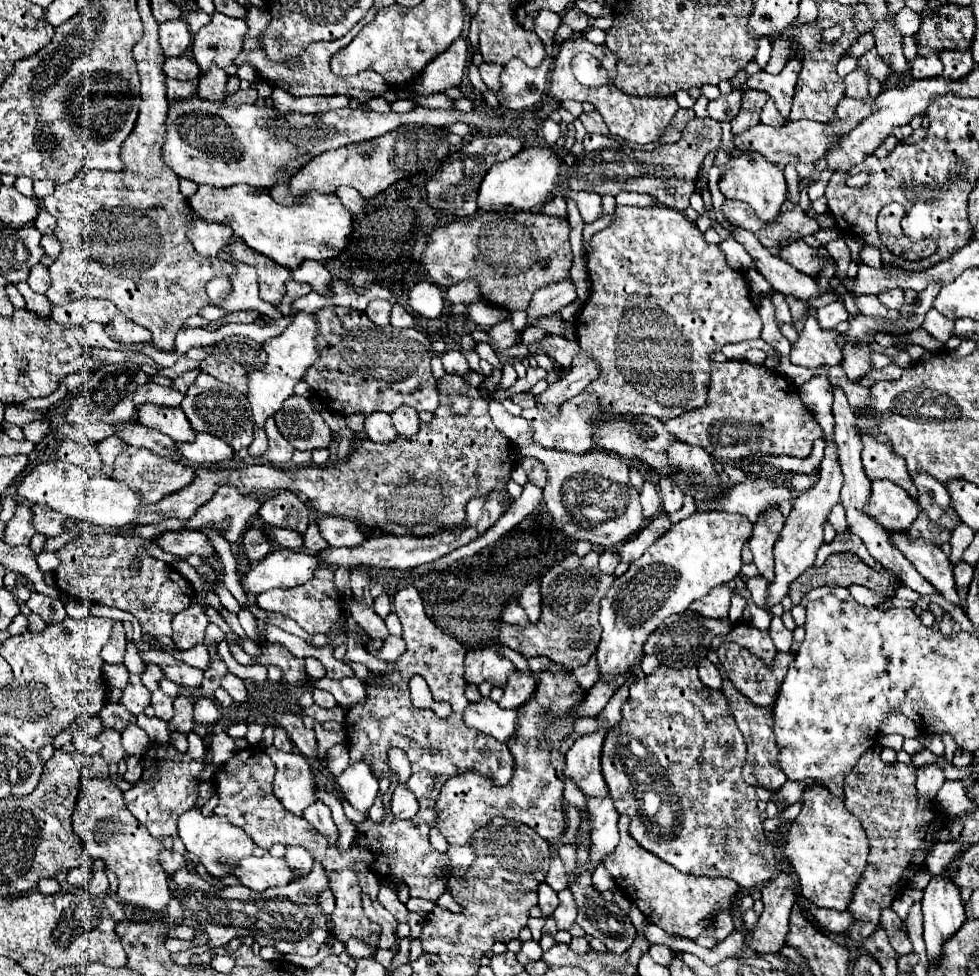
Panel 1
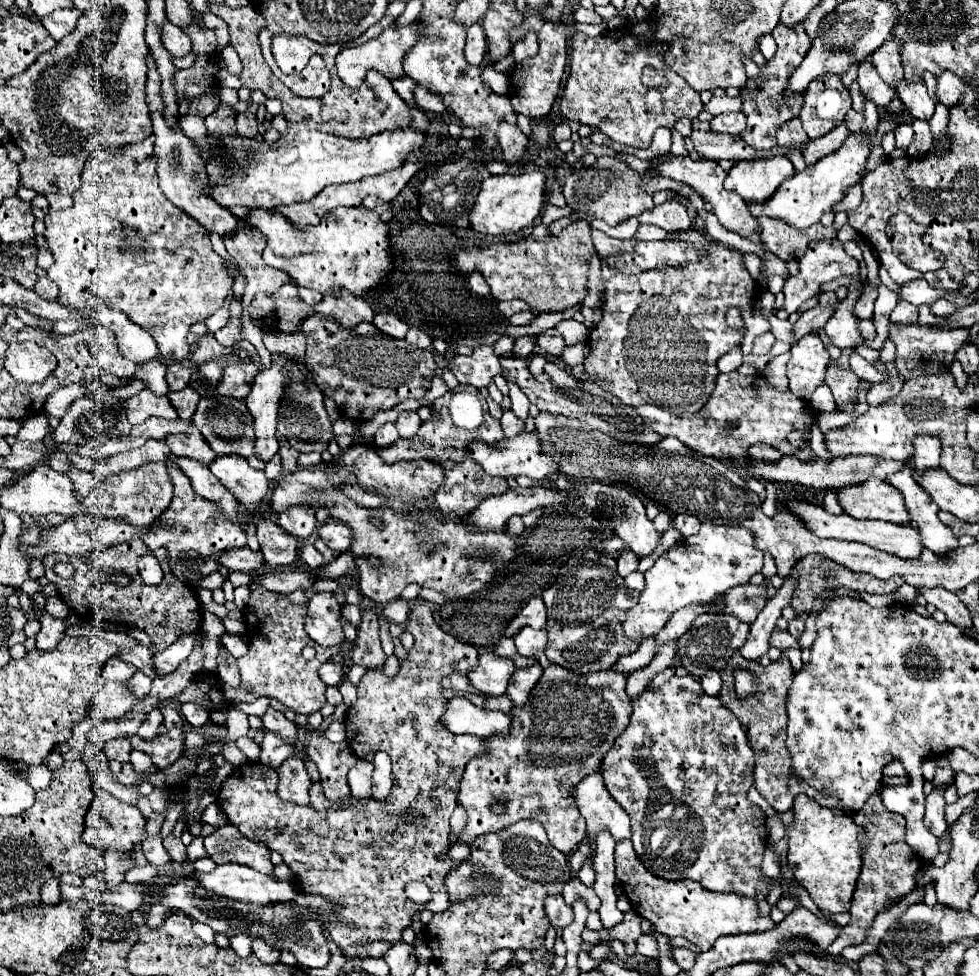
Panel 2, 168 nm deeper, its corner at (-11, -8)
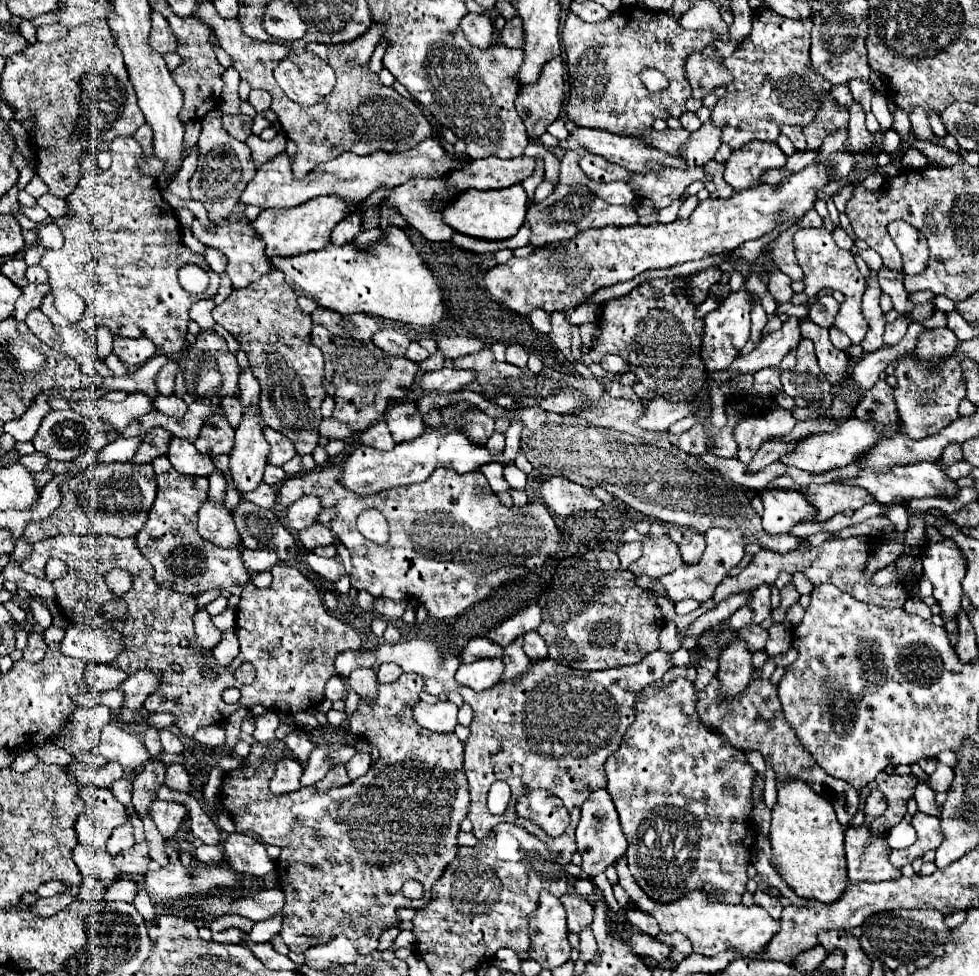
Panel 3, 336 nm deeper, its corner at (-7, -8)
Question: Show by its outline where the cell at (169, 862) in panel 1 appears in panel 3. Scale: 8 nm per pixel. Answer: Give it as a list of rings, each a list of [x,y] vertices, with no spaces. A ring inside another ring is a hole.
[[[155,800],[151,806],[151,818],[157,824],[159,832],[163,838],[173,838],[173,834],[177,832],[179,824],[187,818],[187,806],[179,804],[179,802],[163,802],[163,800]]]

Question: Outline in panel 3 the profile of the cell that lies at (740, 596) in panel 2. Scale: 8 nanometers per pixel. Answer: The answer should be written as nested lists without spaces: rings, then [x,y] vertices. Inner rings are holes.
[[[761,584],[753,598],[749,600],[749,606],[753,606],[753,622],[761,624],[771,614],[771,590],[769,584]]]

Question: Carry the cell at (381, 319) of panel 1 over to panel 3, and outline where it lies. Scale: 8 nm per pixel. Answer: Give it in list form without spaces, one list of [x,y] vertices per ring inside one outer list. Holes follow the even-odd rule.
[[[383,328],[377,332],[377,338],[373,338],[373,344],[377,348],[385,350],[387,354],[401,358],[401,356],[405,356],[405,350],[411,344],[411,340],[407,334],[399,332],[399,330],[385,330]]]

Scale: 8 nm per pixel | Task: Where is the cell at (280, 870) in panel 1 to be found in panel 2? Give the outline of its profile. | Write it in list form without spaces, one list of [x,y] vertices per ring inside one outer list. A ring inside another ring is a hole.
[[[221,864],[217,866],[213,872],[205,874],[205,872],[193,872],[193,876],[201,882],[201,886],[205,886],[207,890],[219,894],[219,896],[227,896],[227,898],[235,898],[241,902],[251,902],[251,904],[275,904],[275,902],[291,902],[297,896],[297,888],[293,882],[283,882],[277,880],[271,874],[261,874],[249,866],[237,866],[237,864]]]

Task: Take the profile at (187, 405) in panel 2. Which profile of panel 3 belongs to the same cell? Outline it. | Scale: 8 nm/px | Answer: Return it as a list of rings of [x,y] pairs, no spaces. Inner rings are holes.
[[[157,396],[153,400],[153,406],[155,406],[155,410],[159,410],[167,416],[175,416],[175,418],[185,416],[185,412],[187,412],[187,404],[177,396]]]

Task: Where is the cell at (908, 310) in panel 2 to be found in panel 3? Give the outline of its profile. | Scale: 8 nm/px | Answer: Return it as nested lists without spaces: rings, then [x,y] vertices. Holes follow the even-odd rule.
[[[901,316],[899,320],[895,320],[895,322],[891,322],[891,324],[887,324],[885,326],[885,344],[887,346],[893,346],[893,344],[897,344],[903,336],[905,336],[905,330],[907,330],[907,326],[909,326],[909,320],[907,320],[907,316]]]

